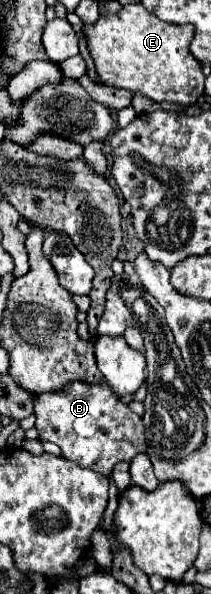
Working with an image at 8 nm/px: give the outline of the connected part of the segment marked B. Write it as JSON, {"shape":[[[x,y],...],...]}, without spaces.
{"shape":[[[103,379],[99,385],[73,381],[55,393],[34,396],[33,405],[39,439],[59,445],[61,455],[79,463],[81,467],[111,475],[117,463],[131,463],[135,455],[145,453],[147,449],[141,417],[135,415],[129,405],[121,403],[121,399],[111,393],[111,387]]]}

